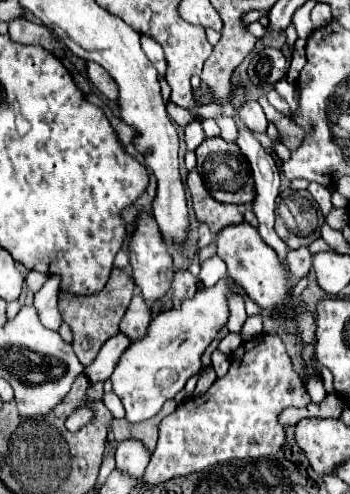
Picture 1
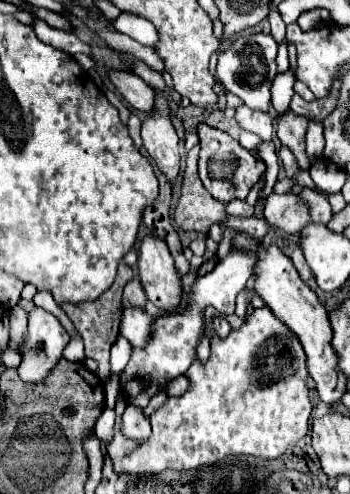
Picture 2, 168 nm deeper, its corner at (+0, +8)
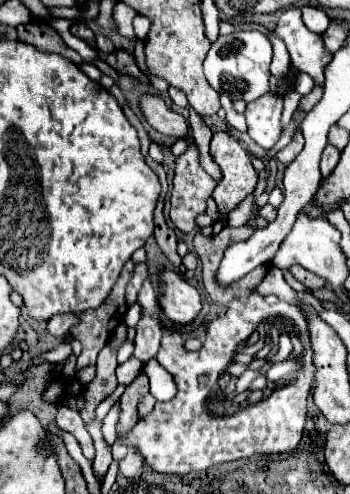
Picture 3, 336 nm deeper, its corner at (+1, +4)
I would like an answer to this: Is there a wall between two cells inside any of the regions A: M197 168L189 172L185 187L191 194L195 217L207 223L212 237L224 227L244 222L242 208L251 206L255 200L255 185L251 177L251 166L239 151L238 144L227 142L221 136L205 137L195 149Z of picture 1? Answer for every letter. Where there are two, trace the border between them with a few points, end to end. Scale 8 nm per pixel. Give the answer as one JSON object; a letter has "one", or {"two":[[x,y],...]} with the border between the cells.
{"A":{"two":[[195,169],[200,175],[207,191],[219,202],[236,203],[243,206]]}}

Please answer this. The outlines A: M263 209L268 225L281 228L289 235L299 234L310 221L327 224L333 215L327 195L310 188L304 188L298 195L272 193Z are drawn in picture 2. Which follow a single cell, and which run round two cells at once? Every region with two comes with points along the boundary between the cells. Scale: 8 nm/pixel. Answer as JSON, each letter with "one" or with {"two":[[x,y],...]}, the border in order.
{"A":{"two":[[297,195],[298,199],[306,207],[311,220]]}}

